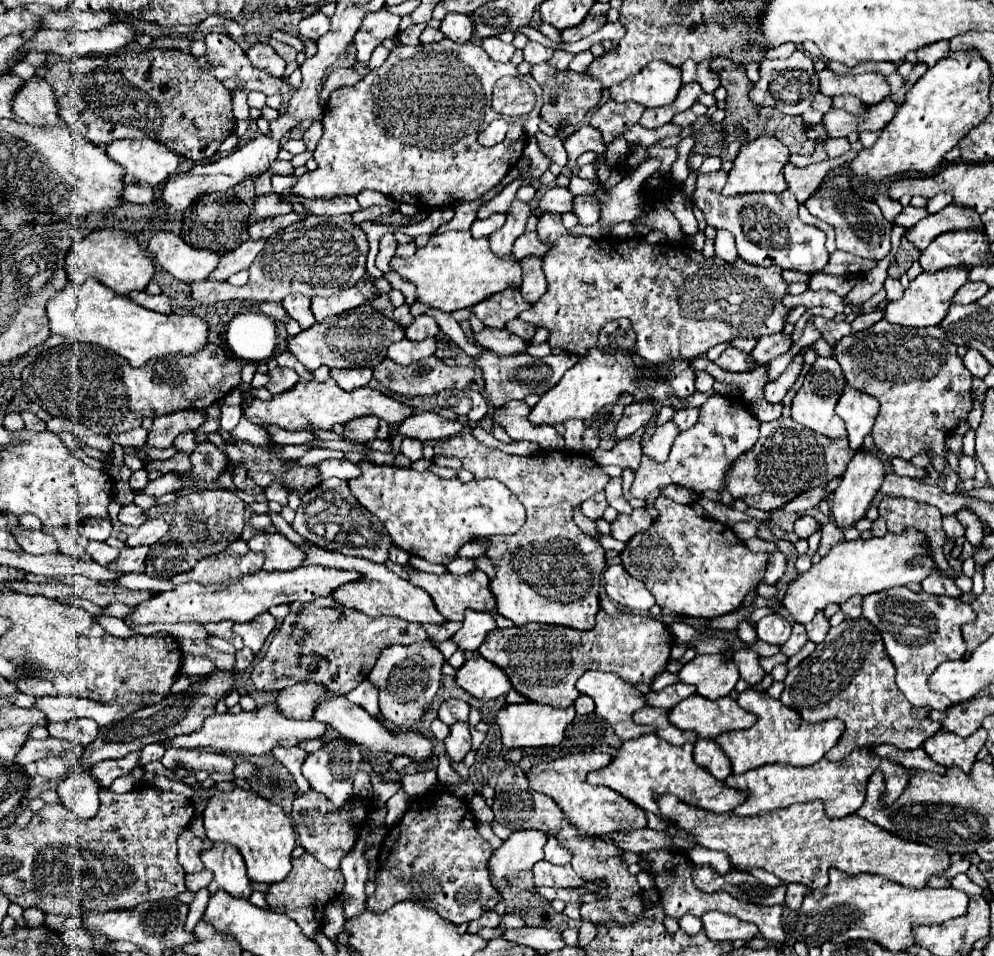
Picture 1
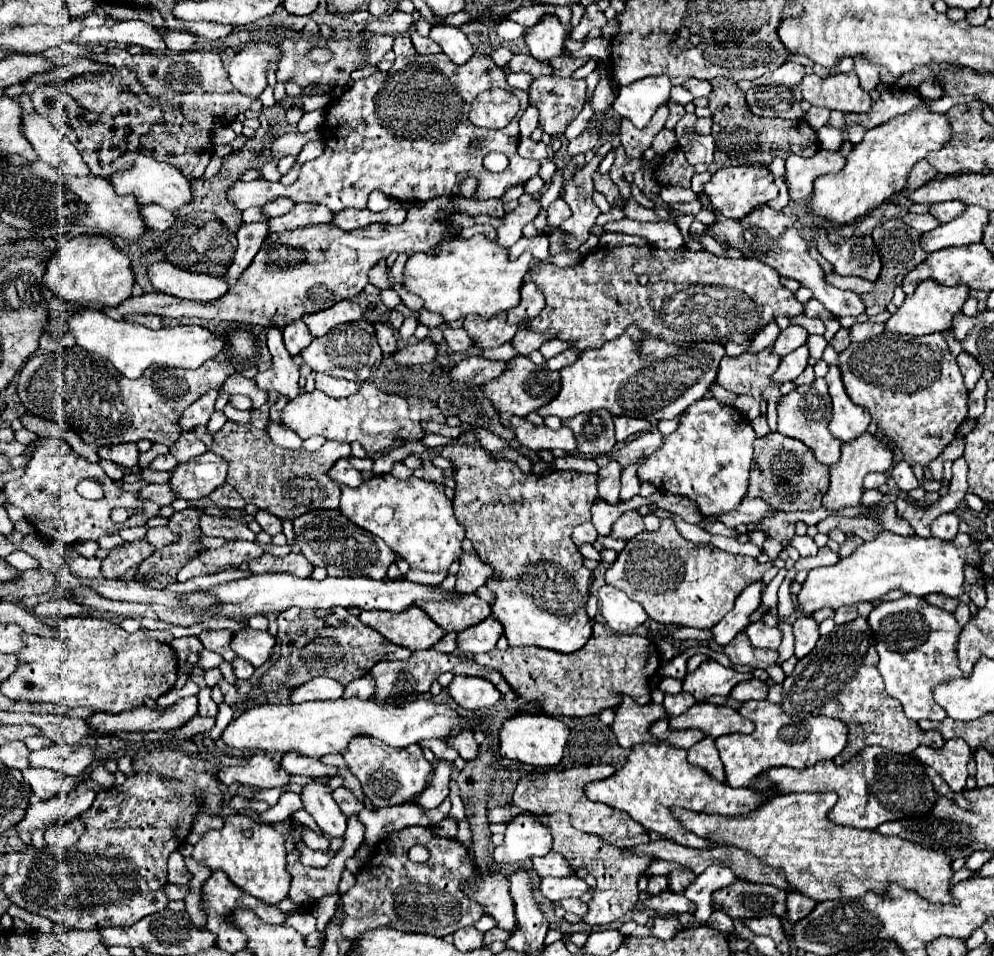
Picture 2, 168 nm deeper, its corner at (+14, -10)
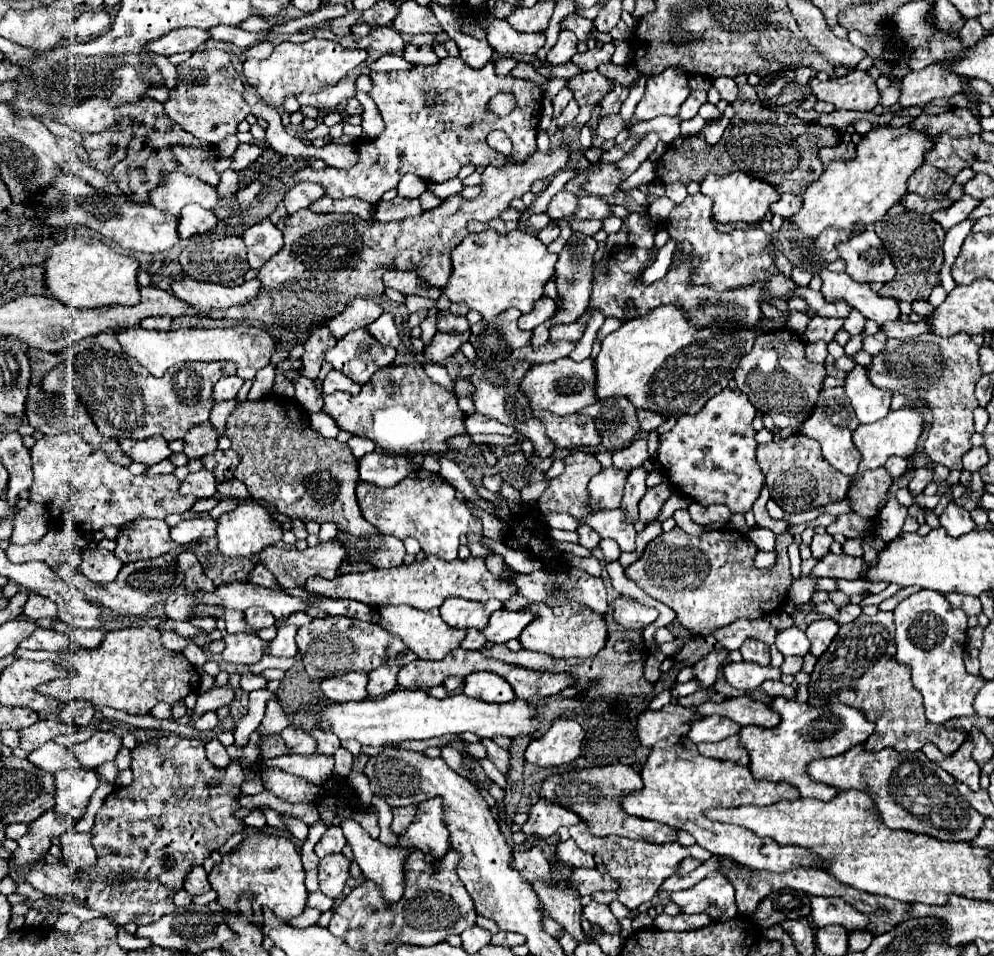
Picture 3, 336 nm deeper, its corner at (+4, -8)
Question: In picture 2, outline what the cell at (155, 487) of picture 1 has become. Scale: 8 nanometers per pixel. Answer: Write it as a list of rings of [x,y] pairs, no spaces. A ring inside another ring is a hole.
[[[208,450],[202,456],[178,464],[168,484],[174,490],[176,498],[200,500],[226,482],[226,468],[226,460]]]

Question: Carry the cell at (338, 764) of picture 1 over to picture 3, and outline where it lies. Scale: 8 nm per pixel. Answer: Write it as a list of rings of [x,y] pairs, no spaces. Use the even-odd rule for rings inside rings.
[[[346,820],[342,824],[342,830],[344,830],[344,836],[346,836],[348,844],[352,846],[354,860],[358,862],[362,874],[380,888],[382,900],[384,902],[400,900],[400,896],[404,894],[404,864],[406,864],[408,856],[412,854],[412,848],[390,848],[390,846],[384,846],[380,840],[372,840],[368,836],[368,832],[354,820]]]

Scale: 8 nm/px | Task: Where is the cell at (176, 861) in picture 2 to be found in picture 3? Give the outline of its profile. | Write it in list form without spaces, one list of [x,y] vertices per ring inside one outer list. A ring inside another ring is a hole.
[[[196,866],[188,876],[186,876],[186,882],[184,882],[184,890],[192,896],[196,894],[204,894],[210,890],[210,882],[208,882],[208,874],[202,866]]]

